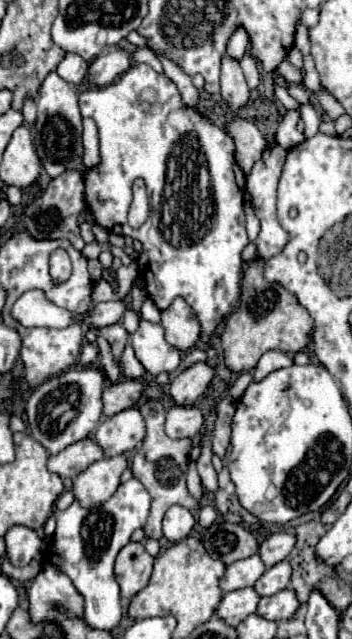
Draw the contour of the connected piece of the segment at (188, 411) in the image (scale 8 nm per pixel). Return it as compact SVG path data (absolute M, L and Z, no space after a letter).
M174 404L166 412L166 434L170 438L196 438L202 430L202 412L194 406Z

